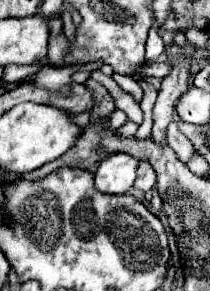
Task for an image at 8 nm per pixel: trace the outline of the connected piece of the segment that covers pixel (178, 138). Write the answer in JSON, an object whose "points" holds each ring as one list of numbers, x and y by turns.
{"points":[[170,122,168,128,166,128,166,140,168,140,168,146,178,154,180,160,188,160,192,154,194,154,194,146,190,144,190,140,178,130,176,122]]}

